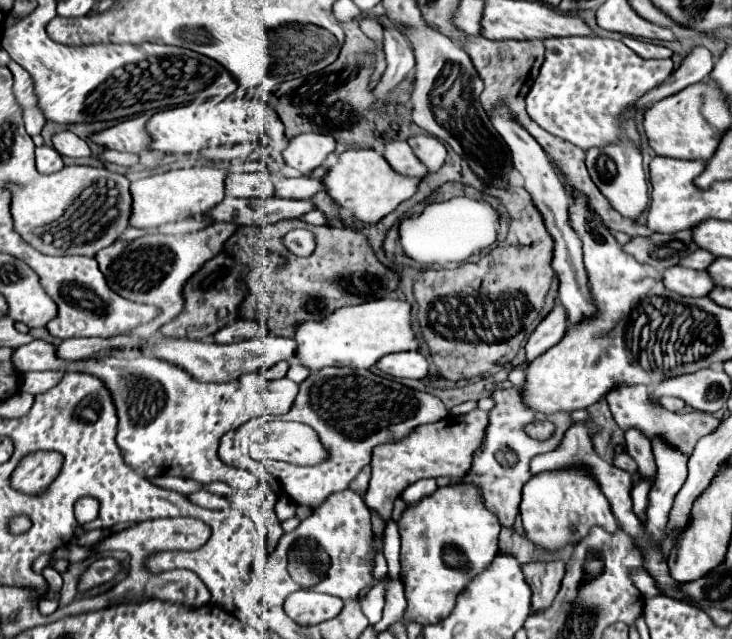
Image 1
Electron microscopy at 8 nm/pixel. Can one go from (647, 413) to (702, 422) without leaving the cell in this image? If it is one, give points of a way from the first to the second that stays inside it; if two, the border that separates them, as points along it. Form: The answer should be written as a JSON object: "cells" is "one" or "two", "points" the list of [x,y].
{"cells":"one","points":[[688,419]]}

